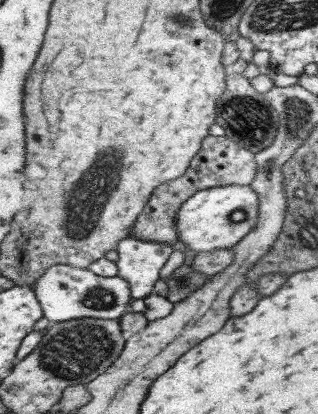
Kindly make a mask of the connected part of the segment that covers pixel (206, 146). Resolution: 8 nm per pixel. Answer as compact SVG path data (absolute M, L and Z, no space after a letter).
M226 135L207 136L202 142L202 148L193 158L188 170L180 178L163 184L152 198L148 206L142 211L141 218L134 223L130 236L140 240L157 241L158 244L170 244L174 246L178 242L178 212L182 205L198 191L223 187L226 185L250 185L258 174L259 166L257 155L254 152L240 148Z

